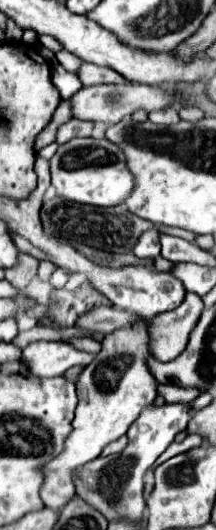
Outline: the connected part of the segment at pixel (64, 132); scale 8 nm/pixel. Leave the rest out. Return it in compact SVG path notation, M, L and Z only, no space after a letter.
M74 118L74 120L60 126L56 142L64 144L64 142L68 142L72 138L78 138L78 136L92 136L92 130L94 130L94 122L84 122L84 120Z

